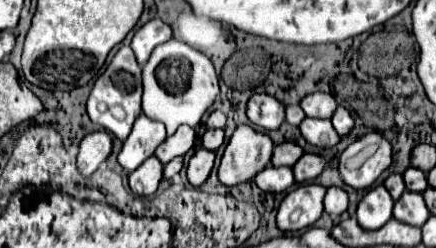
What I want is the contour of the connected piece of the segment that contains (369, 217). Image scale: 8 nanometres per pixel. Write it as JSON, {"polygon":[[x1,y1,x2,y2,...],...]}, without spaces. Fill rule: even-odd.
{"polygon":[[383,185,369,189,357,205,357,219,363,229,379,229,391,219,393,197]]}

